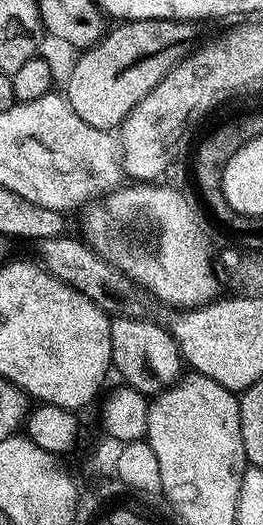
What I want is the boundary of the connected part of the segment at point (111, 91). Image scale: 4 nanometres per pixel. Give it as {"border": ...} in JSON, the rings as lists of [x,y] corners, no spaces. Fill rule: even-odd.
{"border":[[[127,21],[117,23],[73,65],[69,86],[63,89],[83,123],[116,130],[126,115],[182,60],[198,48],[198,26],[192,21]]]}

